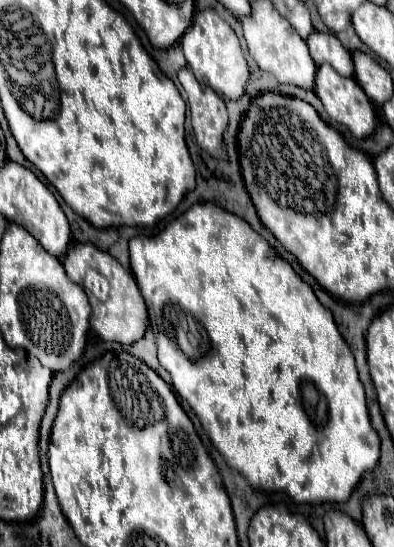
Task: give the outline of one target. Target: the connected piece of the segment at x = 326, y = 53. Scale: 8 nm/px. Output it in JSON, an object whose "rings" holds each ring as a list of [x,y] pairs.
{"rings":[[[314,31],[308,37],[308,49],[316,65],[330,63],[340,75],[354,77],[354,63],[352,63],[352,53],[344,49],[344,45],[338,41],[336,35],[332,33],[318,33]]]}

